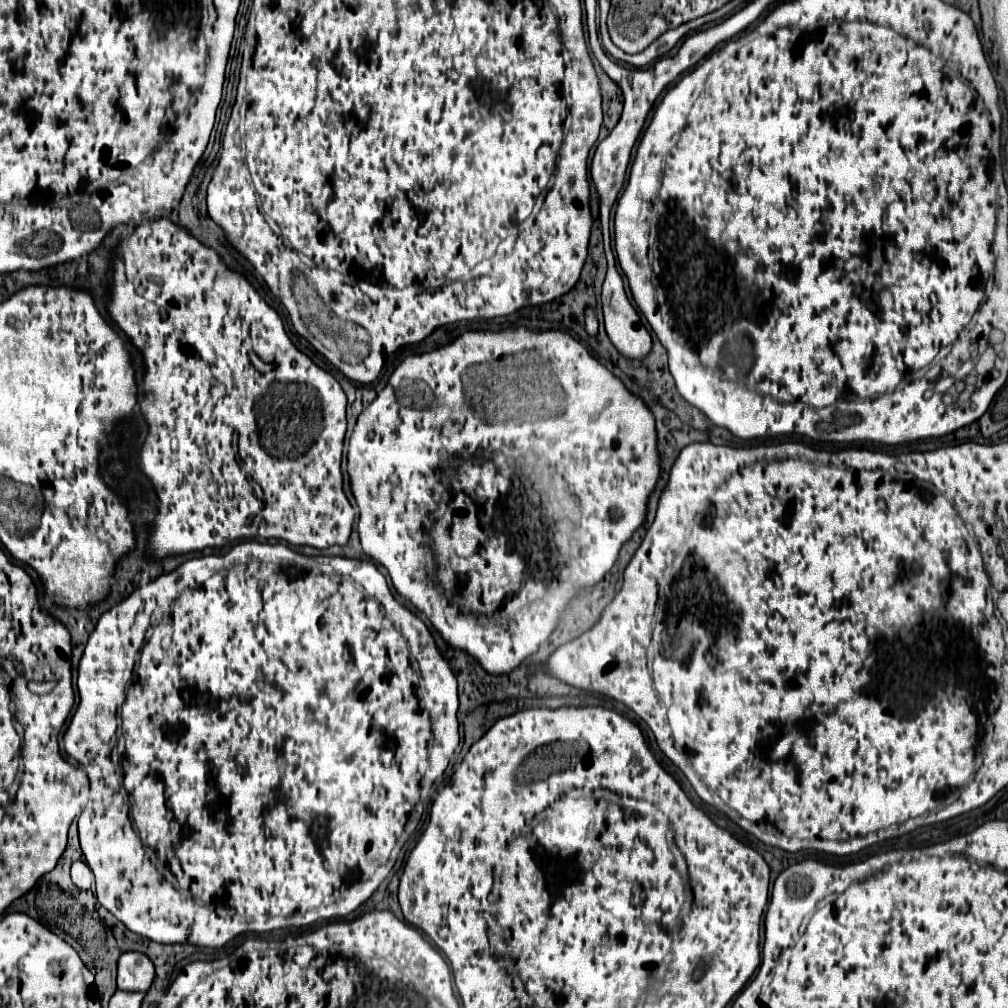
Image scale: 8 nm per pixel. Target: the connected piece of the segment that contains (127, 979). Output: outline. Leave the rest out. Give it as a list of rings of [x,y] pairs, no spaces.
[[[123,953],[119,957],[117,987],[123,991],[147,991],[153,983],[155,967],[143,953]]]

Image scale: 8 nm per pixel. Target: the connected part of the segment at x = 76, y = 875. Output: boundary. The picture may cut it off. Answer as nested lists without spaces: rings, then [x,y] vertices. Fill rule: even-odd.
[[[75,861],[71,865],[71,879],[79,889],[89,889],[93,885],[93,873],[83,861]]]

